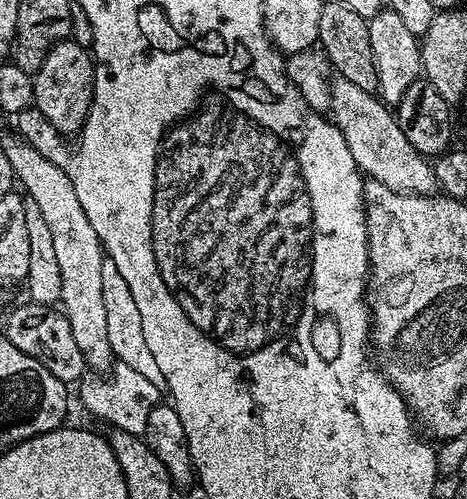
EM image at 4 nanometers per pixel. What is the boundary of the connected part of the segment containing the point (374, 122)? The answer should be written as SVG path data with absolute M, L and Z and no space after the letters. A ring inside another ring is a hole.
M333 78L330 115L346 137L346 145L354 161L368 179L374 179L392 191L400 191L403 195L431 195L437 190L433 164L425 156L419 155L414 145L410 145L410 141L406 141L406 133L402 133L400 123L390 110L389 104L381 101L373 92L358 89L358 85L345 79Z

